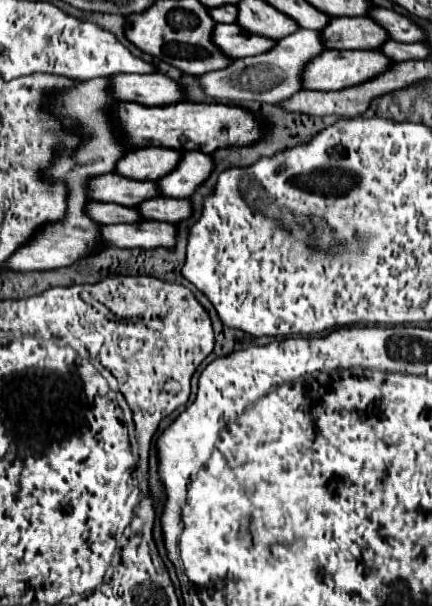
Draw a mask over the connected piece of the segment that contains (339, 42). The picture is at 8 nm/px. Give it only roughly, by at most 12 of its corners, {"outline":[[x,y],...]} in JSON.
{"outline":[[336,16],[320,30],[336,50],[376,50],[384,28],[366,16]]}

